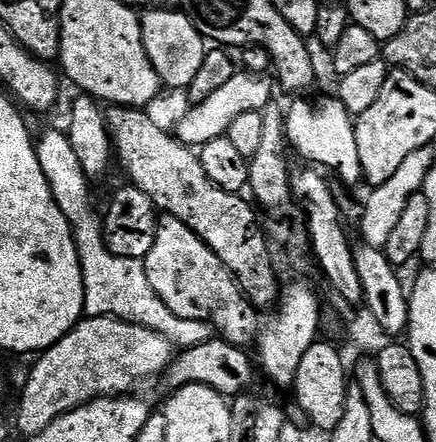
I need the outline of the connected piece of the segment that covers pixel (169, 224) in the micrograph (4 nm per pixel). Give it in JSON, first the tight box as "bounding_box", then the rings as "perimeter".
{"bounding_box":[144,219,259,348],"perimeter":[[[179,219],[161,220],[156,245],[144,262],[152,289],[176,317],[184,317],[190,323],[208,324],[235,347],[249,348],[249,343],[251,346],[259,338],[259,308],[247,299],[226,262]]]}

